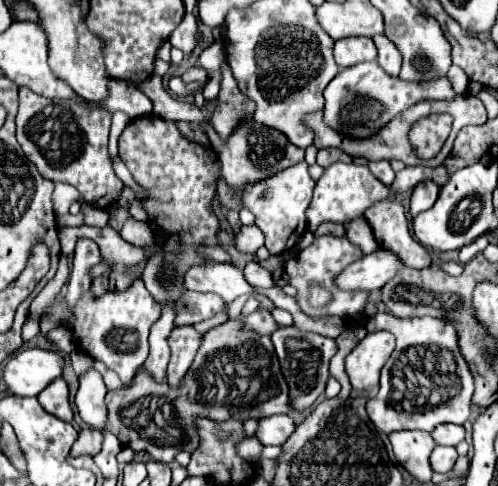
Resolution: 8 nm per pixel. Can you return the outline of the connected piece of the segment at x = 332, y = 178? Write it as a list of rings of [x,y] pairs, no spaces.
[[[336,161],[328,169],[324,169],[322,177],[316,181],[314,197],[306,211],[308,229],[314,231],[314,227],[318,227],[318,223],[324,223],[324,221],[346,225],[352,219],[360,217],[372,203],[384,201],[388,197],[390,197],[390,187],[380,183],[366,165],[354,165],[354,163],[346,165],[346,163]]]

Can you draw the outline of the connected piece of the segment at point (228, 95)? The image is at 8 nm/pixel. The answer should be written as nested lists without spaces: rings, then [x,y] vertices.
[[[226,61],[222,63],[222,85],[220,85],[218,101],[220,103],[212,119],[218,135],[230,135],[230,131],[234,131],[238,121],[252,115],[254,111],[254,101],[238,91],[236,79],[232,77],[232,71],[226,65]]]

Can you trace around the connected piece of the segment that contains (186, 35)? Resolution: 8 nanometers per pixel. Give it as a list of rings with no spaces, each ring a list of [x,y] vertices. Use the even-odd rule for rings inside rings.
[[[186,13],[186,17],[182,19],[182,23],[174,31],[174,35],[170,37],[170,43],[174,47],[182,49],[184,53],[192,53],[192,49],[196,47],[196,33],[198,33],[196,17],[194,17],[194,13]]]

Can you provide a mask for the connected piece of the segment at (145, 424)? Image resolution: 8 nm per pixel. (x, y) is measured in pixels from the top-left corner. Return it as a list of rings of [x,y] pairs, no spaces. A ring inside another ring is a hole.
[[[252,297],[246,301],[240,317],[230,319],[228,323],[206,331],[202,335],[202,343],[196,353],[196,359],[194,359],[192,367],[188,369],[188,373],[182,377],[178,387],[170,387],[168,379],[156,381],[152,375],[148,375],[144,369],[140,369],[132,387],[108,391],[108,395],[106,395],[106,405],[108,405],[106,431],[114,433],[122,441],[122,445],[132,447],[134,451],[146,451],[152,459],[156,459],[160,463],[172,463],[180,451],[194,453],[200,447],[196,417],[208,417],[208,419],[222,423],[228,419],[262,419],[262,417],[270,417],[270,415],[278,415],[278,413],[288,413],[290,411],[288,387],[286,387],[284,375],[280,371],[280,363],[278,363],[270,337],[266,337],[262,333],[258,335],[258,331],[244,329],[244,319],[258,307],[260,307],[260,303]]]

